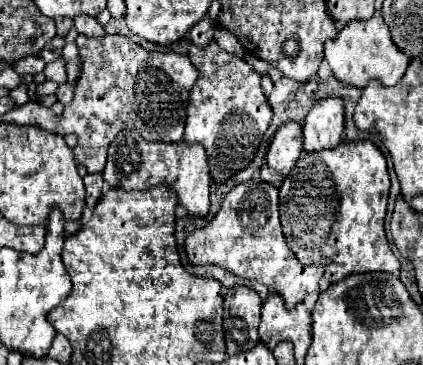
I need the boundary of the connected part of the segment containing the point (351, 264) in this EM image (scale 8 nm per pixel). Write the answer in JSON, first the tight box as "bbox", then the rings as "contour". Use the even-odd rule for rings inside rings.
{"bbox":[280,142,400,284],"contour":[[[342,142],[336,148],[332,148],[332,150],[310,152],[310,154],[304,152],[300,156],[298,164],[292,168],[292,172],[284,180],[284,184],[280,186],[280,224],[282,224],[282,232],[286,236],[286,242],[288,242],[290,250],[300,260],[300,264],[312,266],[312,264],[318,264],[322,258],[328,258],[332,262],[330,266],[326,266],[326,280],[330,284],[336,284],[342,278],[350,276],[350,274],[364,274],[364,272],[390,272],[390,274],[394,274],[394,272],[398,272],[400,270],[400,260],[392,254],[390,244],[386,240],[386,232],[384,232],[384,216],[386,216],[386,204],[388,204],[388,190],[390,190],[390,178],[388,178],[388,170],[386,170],[386,160],[384,160],[382,152],[372,142]]]}

